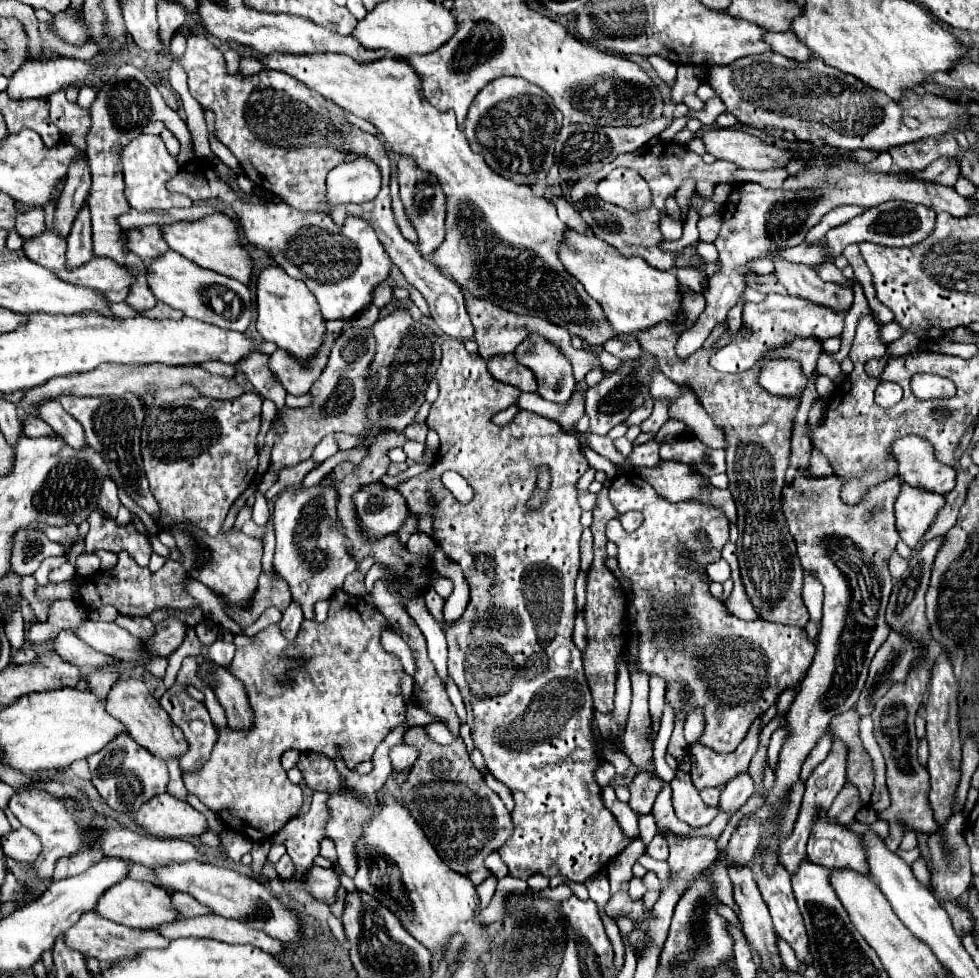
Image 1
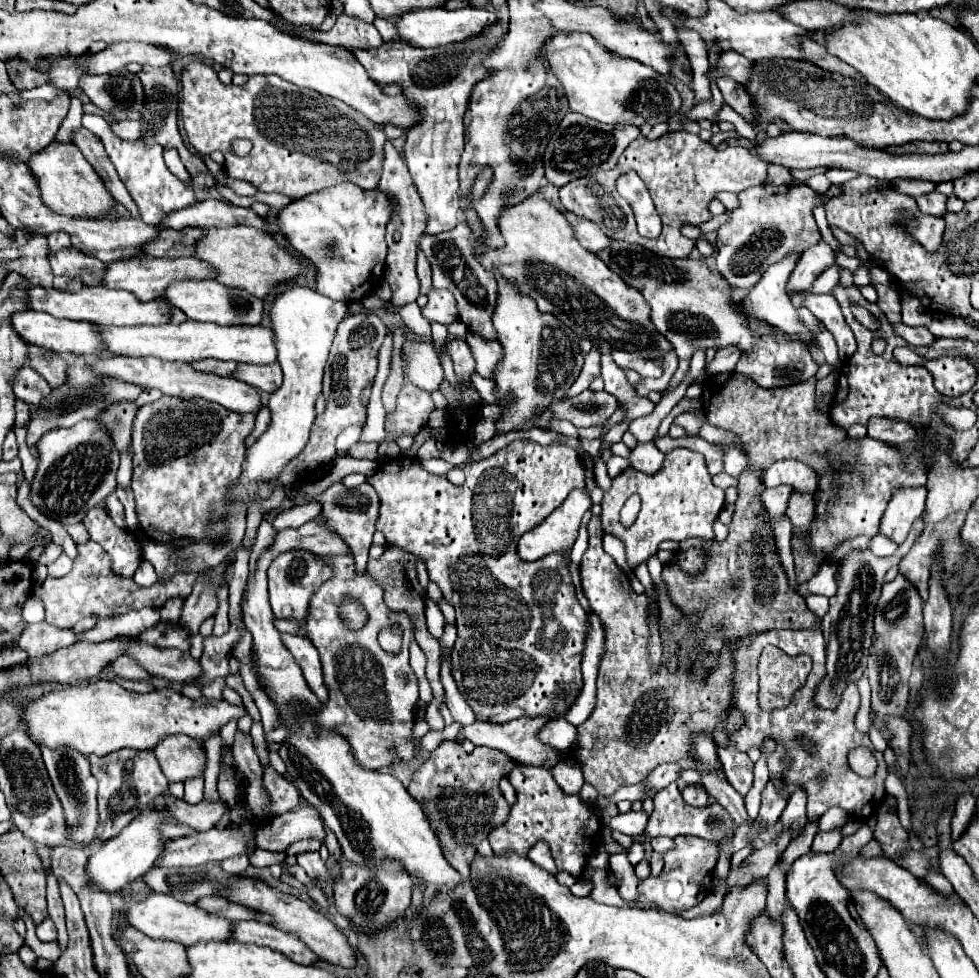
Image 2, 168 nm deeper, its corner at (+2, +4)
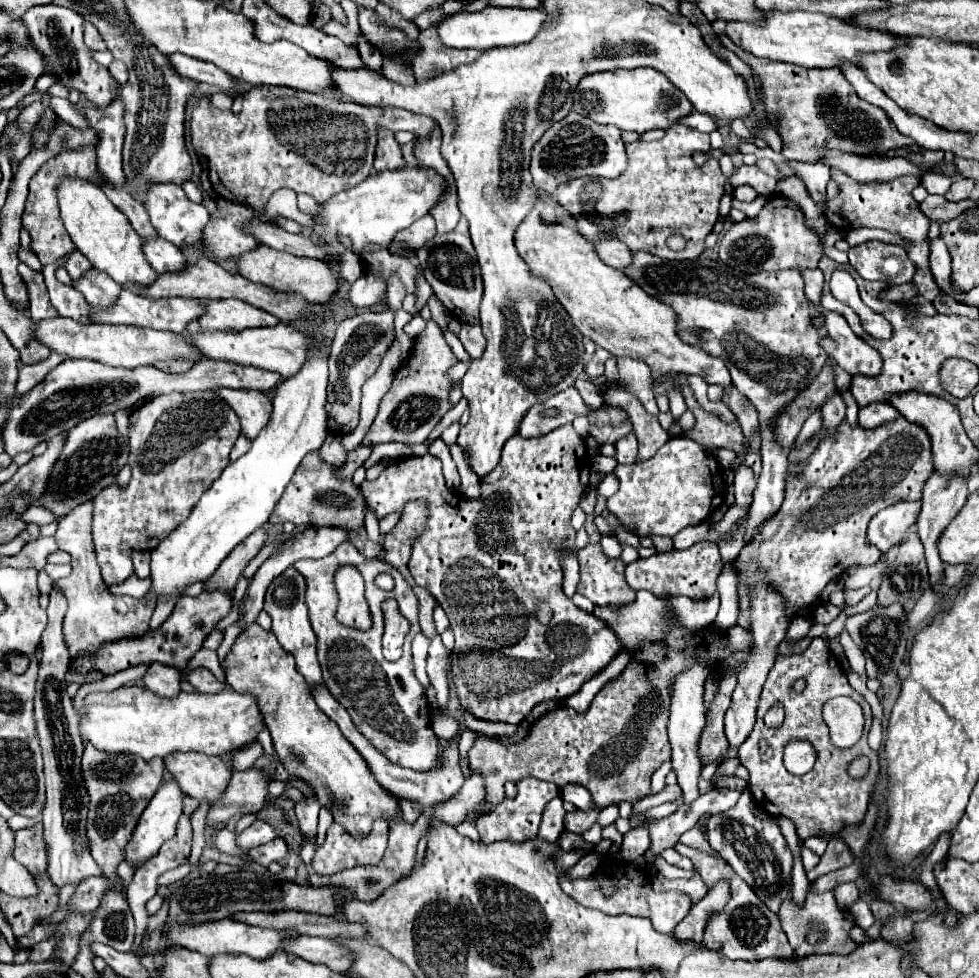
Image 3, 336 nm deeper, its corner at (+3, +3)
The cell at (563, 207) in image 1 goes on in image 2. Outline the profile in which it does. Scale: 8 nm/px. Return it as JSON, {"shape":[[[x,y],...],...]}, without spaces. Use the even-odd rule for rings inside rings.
{"shape":[[[577,217],[573,229],[575,229],[577,237],[579,237],[579,243],[581,243],[587,251],[591,251],[591,253],[595,253],[595,255],[601,253],[605,247],[611,245],[611,239],[601,231],[601,227],[595,225],[595,223],[591,223],[591,221],[587,221],[587,219]]]}

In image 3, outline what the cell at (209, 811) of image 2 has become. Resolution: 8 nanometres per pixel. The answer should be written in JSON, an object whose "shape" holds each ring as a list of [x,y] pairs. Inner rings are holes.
{"shape":[[[250,768],[244,772],[232,772],[232,778],[222,794],[222,798],[210,804],[206,822],[226,824],[232,816],[244,816],[258,812],[268,798],[268,770]]]}

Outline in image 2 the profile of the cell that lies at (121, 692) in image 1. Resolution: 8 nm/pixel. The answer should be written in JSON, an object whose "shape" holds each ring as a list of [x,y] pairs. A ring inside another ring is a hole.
{"shape":[[[167,737],[167,741],[161,741],[153,751],[159,757],[159,765],[169,783],[185,783],[187,779],[195,779],[203,775],[207,767],[203,745],[199,741],[191,741],[191,737]]]}

